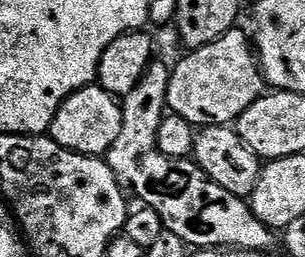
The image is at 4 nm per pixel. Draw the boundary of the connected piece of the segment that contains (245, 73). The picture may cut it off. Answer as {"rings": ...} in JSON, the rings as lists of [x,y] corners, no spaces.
{"rings":[[[241,27],[229,29],[219,39],[207,43],[203,47],[186,52],[186,57],[176,66],[172,66],[169,74],[169,86],[165,103],[168,112],[174,117],[187,119],[194,127],[211,125],[232,126],[266,92],[267,82],[262,74],[259,58],[251,44],[251,37],[241,30]]]}

